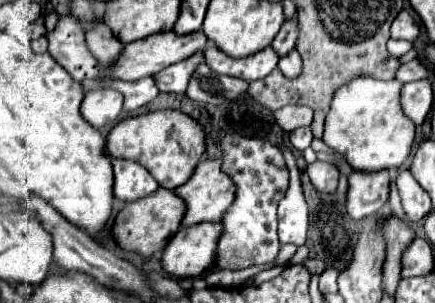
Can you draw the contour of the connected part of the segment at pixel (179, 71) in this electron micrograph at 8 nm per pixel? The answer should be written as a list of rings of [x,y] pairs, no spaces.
[[[203,50],[195,52],[193,56],[161,70],[159,74],[155,74],[153,78],[157,80],[157,88],[161,92],[175,92],[175,94],[185,94],[187,84],[191,80],[191,76],[195,74],[197,66],[203,62]]]

